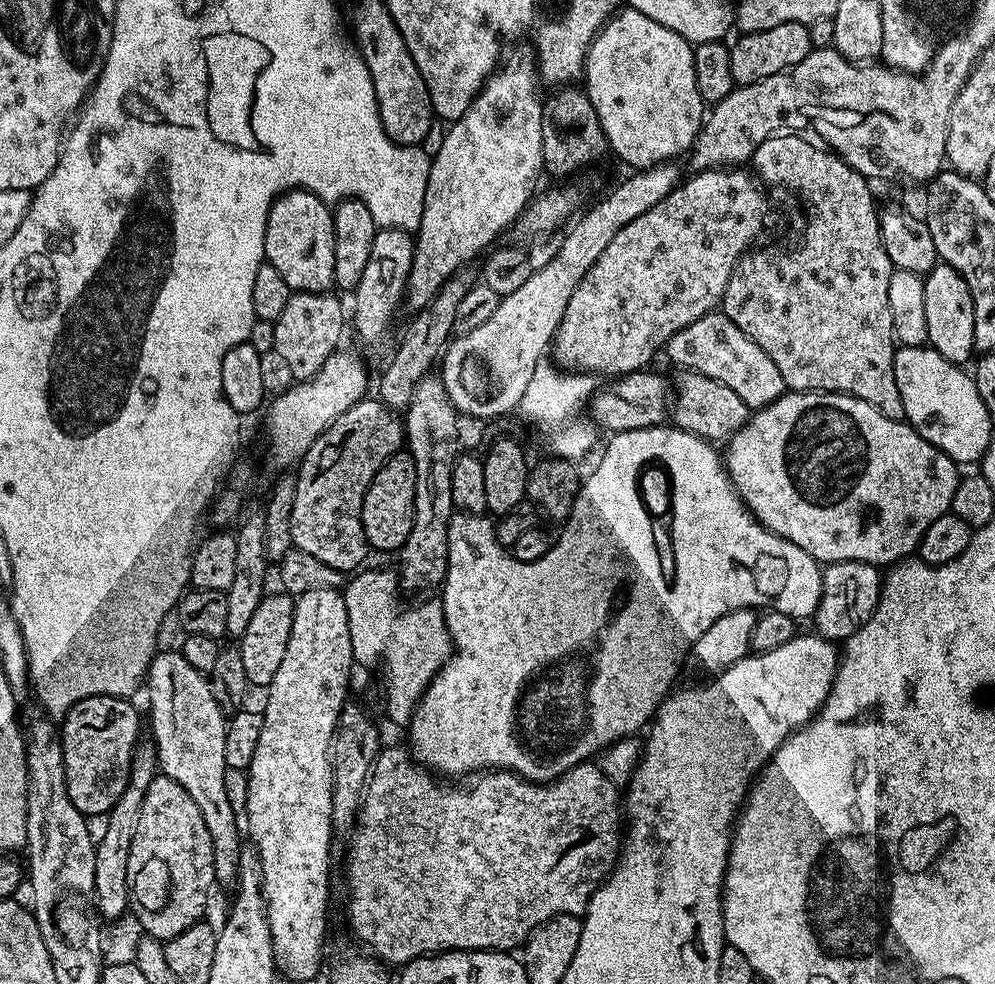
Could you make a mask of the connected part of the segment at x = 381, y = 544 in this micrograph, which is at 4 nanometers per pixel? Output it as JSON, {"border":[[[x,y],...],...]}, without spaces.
{"border":[[[407,451],[397,452],[376,471],[376,477],[370,482],[362,502],[362,526],[369,549],[395,553],[403,546],[414,518],[415,489],[416,467],[414,458]]]}

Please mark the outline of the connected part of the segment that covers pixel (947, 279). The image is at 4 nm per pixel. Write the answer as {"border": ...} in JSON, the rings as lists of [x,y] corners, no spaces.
{"border":[[[938,262],[924,277],[926,290],[926,326],[928,327],[928,344],[946,358],[946,362],[967,365],[974,356],[974,298],[970,298],[970,286],[966,286],[966,278],[958,274],[949,264]]]}

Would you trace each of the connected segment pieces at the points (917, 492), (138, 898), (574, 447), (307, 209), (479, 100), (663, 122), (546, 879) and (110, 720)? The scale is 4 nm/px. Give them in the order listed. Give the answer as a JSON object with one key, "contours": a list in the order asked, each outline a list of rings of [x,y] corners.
{"contours":[[[[785,391],[784,395],[778,397],[772,404],[755,409],[749,415],[747,422],[727,440],[725,448],[728,449],[723,449],[722,459],[728,470],[728,476],[736,487],[736,493],[739,494],[741,502],[747,506],[758,523],[763,528],[769,528],[775,536],[794,542],[794,546],[806,550],[806,554],[810,554],[824,566],[838,562],[892,566],[911,557],[919,549],[922,534],[926,534],[930,522],[934,522],[934,518],[943,516],[951,509],[954,490],[960,485],[962,479],[962,472],[956,461],[950,459],[942,450],[930,446],[930,442],[926,442],[919,436],[911,424],[904,420],[886,418],[886,414],[882,414],[865,400],[843,396],[841,392]]],[[[157,774],[146,790],[138,830],[134,830],[134,842],[130,842],[131,915],[140,919],[143,931],[155,940],[172,940],[204,916],[208,891],[214,888],[215,879],[210,830],[202,822],[202,810],[194,806],[194,798],[174,778]]],[[[542,362],[534,374],[530,374],[526,394],[522,394],[520,399],[519,415],[524,415],[540,431],[551,455],[560,456],[563,460],[579,461],[579,456],[596,444],[598,429],[585,412],[597,387],[595,375],[565,370],[552,362]]],[[[294,188],[278,196],[270,206],[266,218],[266,238],[264,239],[264,259],[286,278],[286,282],[297,292],[326,292],[334,285],[334,222],[332,208],[313,192]]],[[[509,51],[503,57],[502,63],[497,67],[496,71],[489,76],[487,82],[484,83],[484,89],[476,95],[472,105],[466,110],[466,114],[462,114],[462,118],[451,121],[448,133],[444,136],[444,141],[440,144],[440,149],[437,150],[436,156],[431,157],[432,169],[428,175],[426,182],[426,198],[424,199],[424,209],[422,210],[422,218],[420,219],[420,226],[418,235],[415,237],[415,252],[413,254],[412,269],[409,272],[406,304],[412,307],[412,310],[419,310],[425,308],[428,303],[438,294],[438,290],[443,286],[451,276],[456,275],[465,267],[464,263],[478,255],[483,248],[488,247],[494,243],[508,227],[515,225],[520,219],[520,215],[527,208],[529,200],[532,199],[534,193],[537,191],[536,179],[542,176],[544,172],[544,159],[542,158],[542,110],[544,109],[542,103],[542,95],[536,89],[538,85],[538,65],[533,57],[524,52]]],[[[625,7],[623,10],[617,11],[612,19],[600,29],[600,33],[592,40],[592,45],[589,46],[588,53],[584,59],[582,80],[586,85],[590,102],[598,114],[598,122],[602,122],[602,130],[608,139],[609,149],[613,153],[616,151],[629,164],[629,169],[653,168],[655,164],[675,161],[677,158],[680,158],[676,156],[682,155],[683,152],[685,155],[695,142],[696,136],[700,132],[700,126],[704,123],[706,105],[703,98],[698,94],[698,86],[694,82],[694,54],[692,53],[692,49],[693,45],[689,40],[682,38],[674,30],[670,30],[666,26],[654,22],[654,18],[646,18],[646,14],[642,14],[630,7]]],[[[384,746],[381,747],[380,752],[376,756],[376,760],[372,763],[372,775],[368,778],[368,787],[364,790],[364,801],[360,804],[360,812],[356,816],[356,827],[351,833],[347,843],[348,842],[348,924],[352,927],[353,934],[368,947],[365,949],[375,953],[385,965],[393,966],[392,964],[396,964],[395,966],[403,966],[412,960],[417,960],[419,956],[426,956],[438,952],[474,952],[477,950],[508,952],[512,950],[515,944],[516,947],[523,945],[528,936],[542,922],[546,922],[558,914],[580,916],[587,910],[594,890],[602,881],[608,879],[608,874],[611,872],[612,867],[616,865],[616,858],[620,854],[622,847],[622,796],[618,791],[617,785],[612,784],[610,778],[606,778],[606,774],[602,774],[600,765],[596,762],[575,764],[569,772],[562,774],[556,780],[548,781],[546,784],[538,784],[524,779],[523,776],[516,775],[515,772],[506,772],[503,770],[481,770],[475,774],[469,775],[463,782],[442,782],[439,775],[433,774],[425,765],[416,763],[411,751],[409,751],[407,747],[388,748],[388,746]]],[[[91,696],[82,698],[62,717],[62,743],[64,746],[64,769],[66,786],[74,806],[86,818],[103,817],[122,798],[130,778],[132,755],[135,754],[140,737],[140,716],[131,699],[123,696]]]]}

